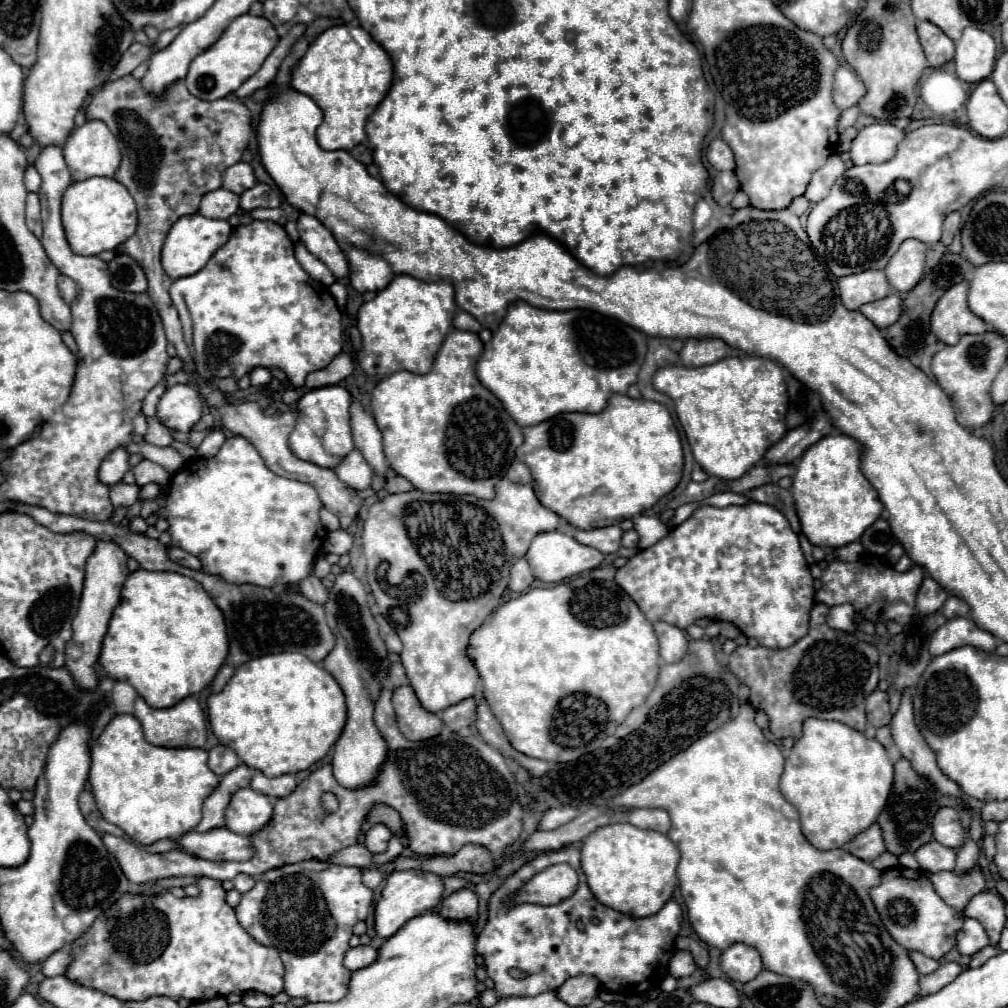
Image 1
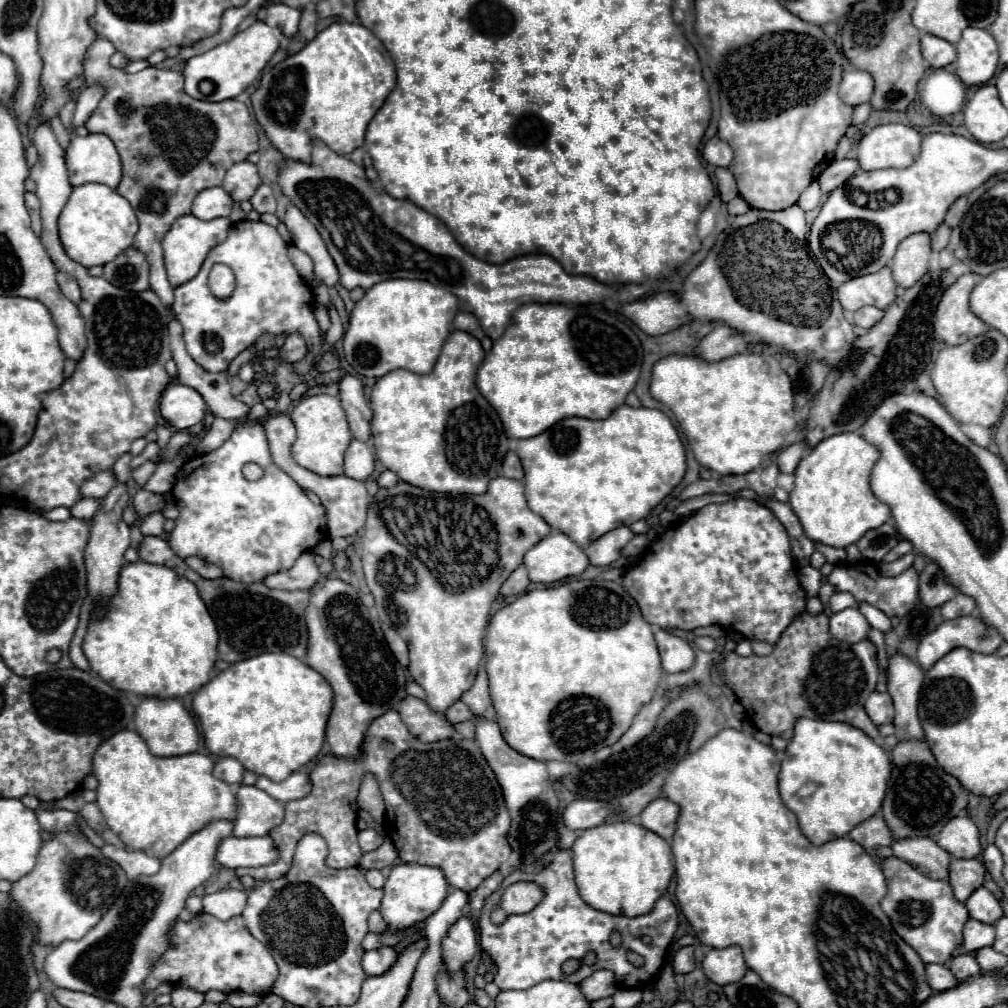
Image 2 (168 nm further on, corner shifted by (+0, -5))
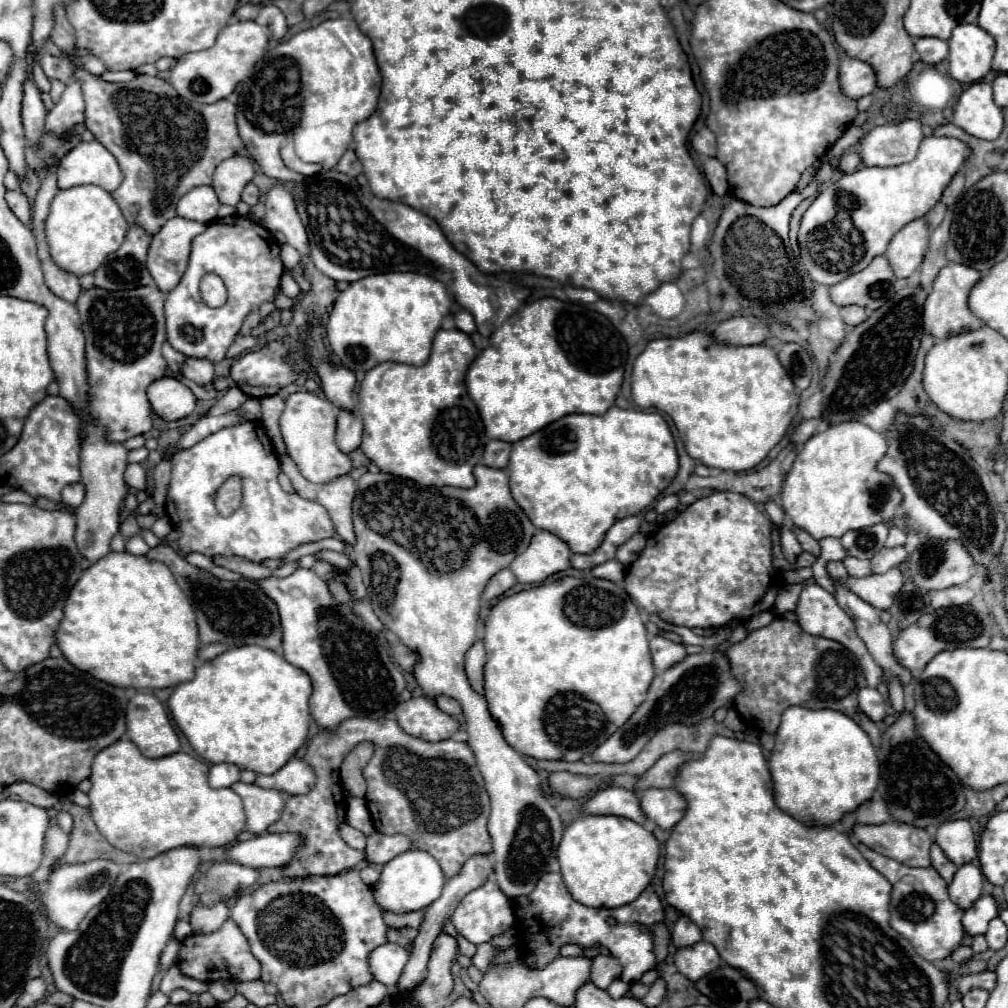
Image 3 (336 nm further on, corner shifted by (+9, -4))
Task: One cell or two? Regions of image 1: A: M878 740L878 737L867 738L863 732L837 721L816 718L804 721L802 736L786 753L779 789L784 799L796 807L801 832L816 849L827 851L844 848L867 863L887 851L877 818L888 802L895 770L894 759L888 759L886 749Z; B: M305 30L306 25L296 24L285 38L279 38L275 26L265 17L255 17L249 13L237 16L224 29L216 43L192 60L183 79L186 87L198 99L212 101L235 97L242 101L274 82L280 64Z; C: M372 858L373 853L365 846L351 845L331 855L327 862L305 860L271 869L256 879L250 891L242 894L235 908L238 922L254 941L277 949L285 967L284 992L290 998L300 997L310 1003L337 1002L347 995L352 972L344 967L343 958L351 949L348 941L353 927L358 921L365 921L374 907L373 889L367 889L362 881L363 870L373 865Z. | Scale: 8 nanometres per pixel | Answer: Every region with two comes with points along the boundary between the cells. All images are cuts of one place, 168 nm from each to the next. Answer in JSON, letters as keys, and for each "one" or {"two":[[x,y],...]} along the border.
{"A":{"two":[[877,822],[866,827],[844,847]]},"B":{"two":[[279,38],[259,67],[232,96]]},"C":{"two":[[326,862],[357,866],[362,870]]}}

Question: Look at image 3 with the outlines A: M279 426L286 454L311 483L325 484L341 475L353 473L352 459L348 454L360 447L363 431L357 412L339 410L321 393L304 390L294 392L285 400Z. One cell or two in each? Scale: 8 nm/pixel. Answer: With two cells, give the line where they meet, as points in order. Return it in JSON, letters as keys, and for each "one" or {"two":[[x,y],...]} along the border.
{"A":{"two":[[339,410],[336,419],[335,445],[343,453],[347,454]]}}

